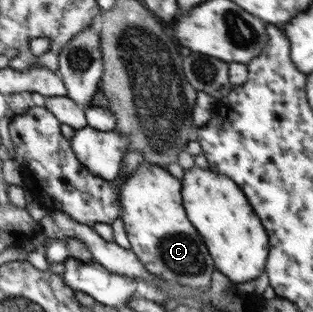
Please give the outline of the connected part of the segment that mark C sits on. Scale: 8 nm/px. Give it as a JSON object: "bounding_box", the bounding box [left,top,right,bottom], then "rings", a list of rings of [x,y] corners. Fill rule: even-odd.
{"bounding_box":[119,164,214,288],"rings":[[[140,164],[136,170],[121,185],[119,204],[122,206],[124,230],[127,234],[131,249],[140,262],[157,277],[171,283],[178,283],[182,287],[210,288],[214,262],[192,226],[181,197],[182,181],[171,175],[166,169],[152,164]]]}

